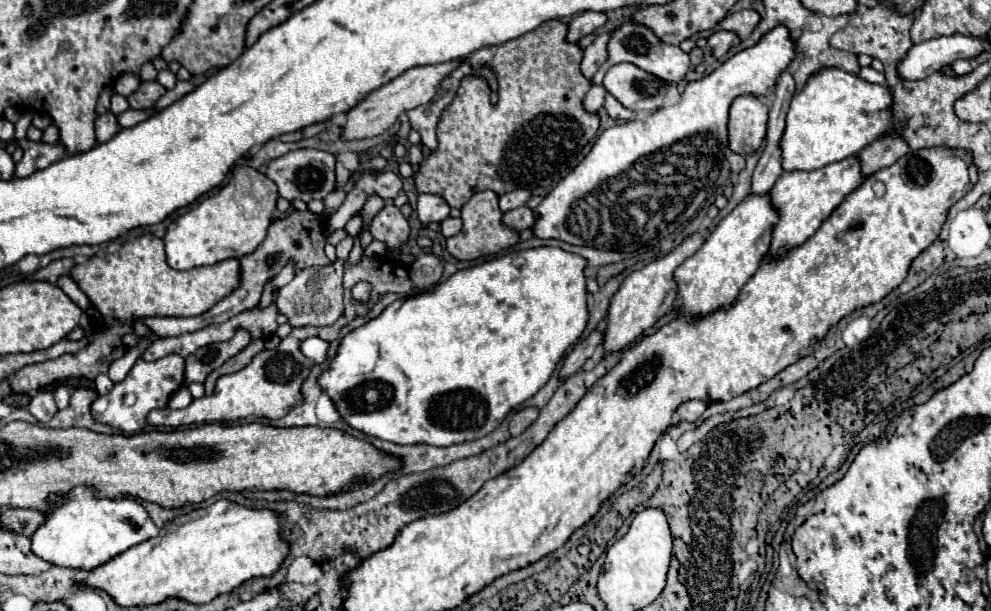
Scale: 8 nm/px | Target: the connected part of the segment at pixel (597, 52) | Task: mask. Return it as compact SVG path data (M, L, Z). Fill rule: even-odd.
M608 33L598 35L598 37L592 41L592 45L588 45L588 47L584 49L584 59L582 59L582 75L584 75L584 77L592 79L592 77L596 75L598 67L606 61L606 57L608 57L608 51L606 51L608 37L610 37Z

